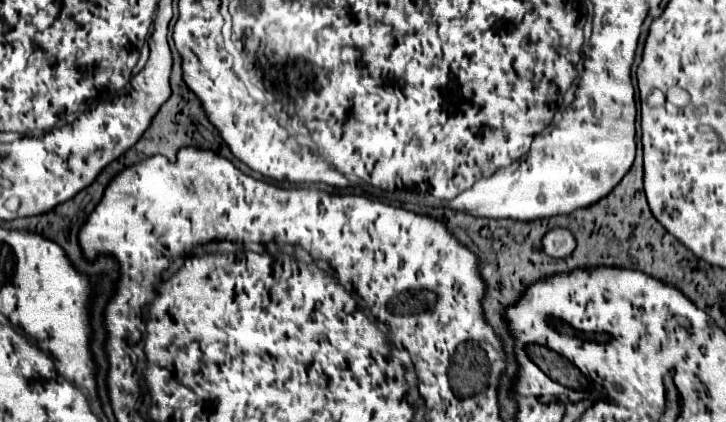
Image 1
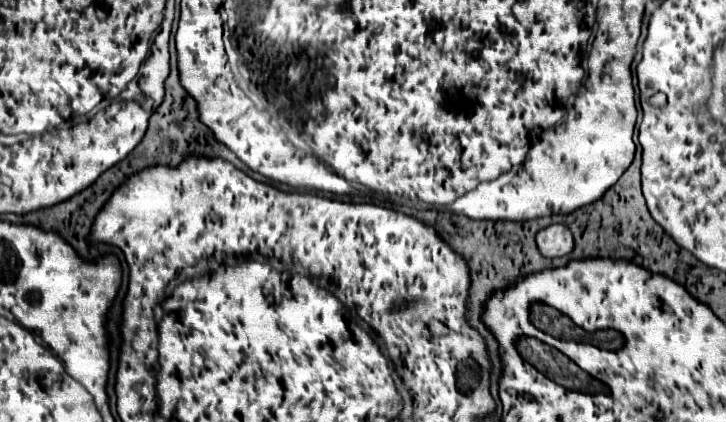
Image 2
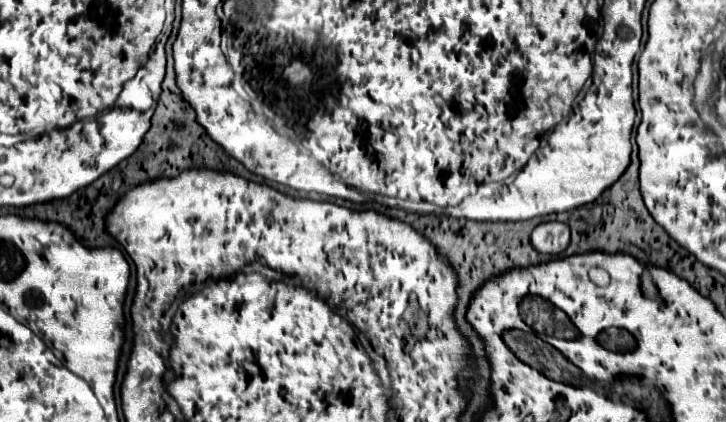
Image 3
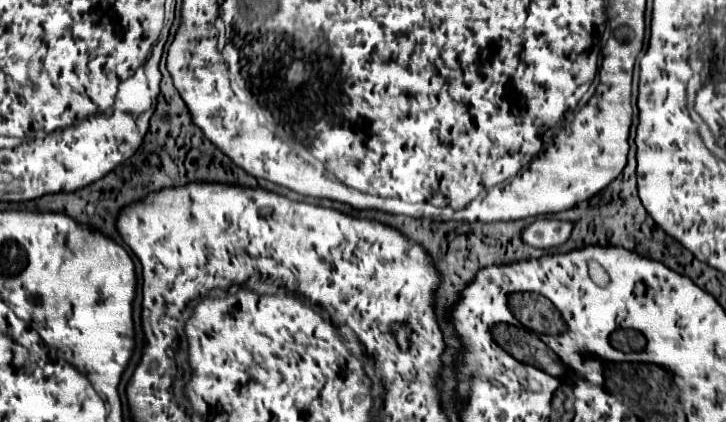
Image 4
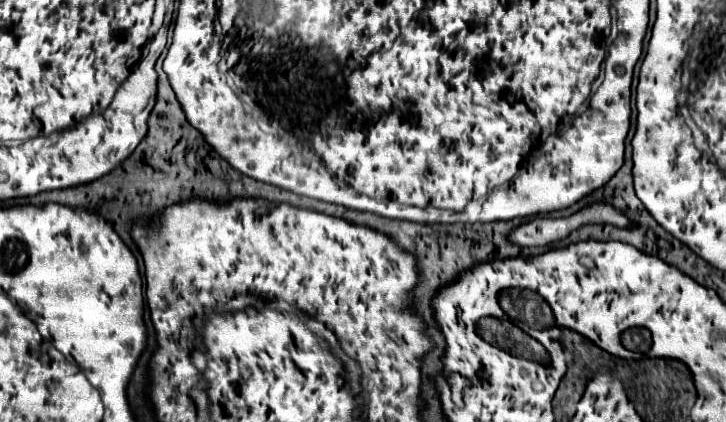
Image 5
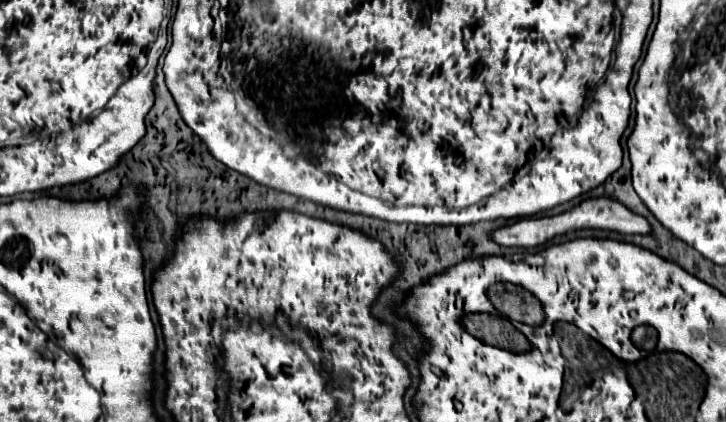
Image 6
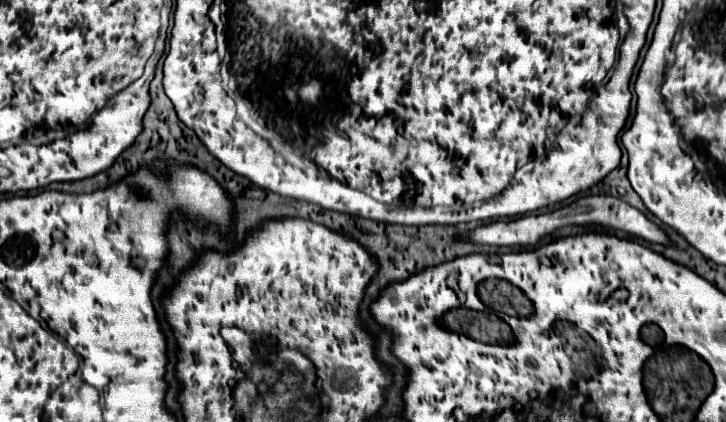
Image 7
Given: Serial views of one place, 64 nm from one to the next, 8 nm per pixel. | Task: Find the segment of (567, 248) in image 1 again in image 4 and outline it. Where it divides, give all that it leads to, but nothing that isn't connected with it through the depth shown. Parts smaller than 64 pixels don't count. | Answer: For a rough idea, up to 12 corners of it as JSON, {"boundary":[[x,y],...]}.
{"boundary":[[536,220],[522,238],[550,250],[570,238],[572,224]]}

